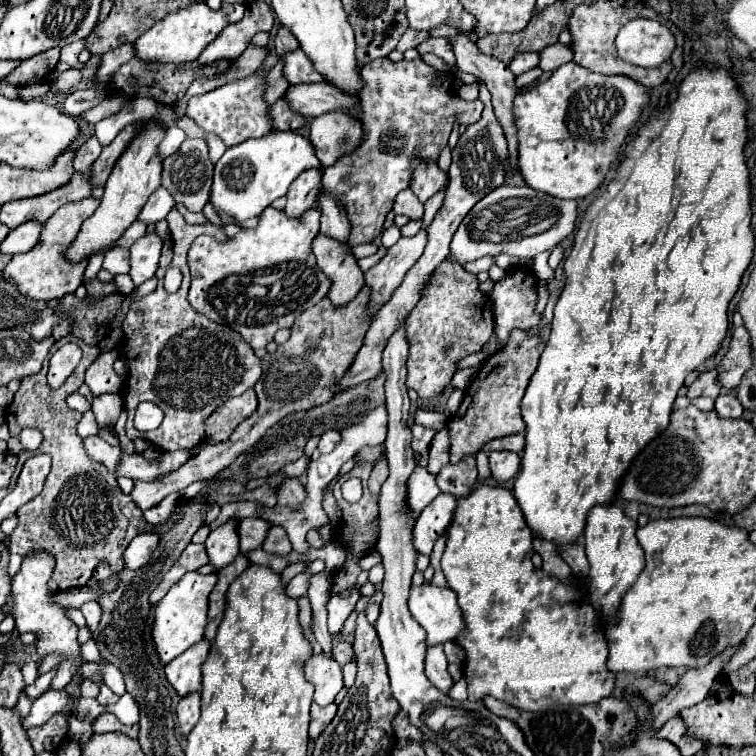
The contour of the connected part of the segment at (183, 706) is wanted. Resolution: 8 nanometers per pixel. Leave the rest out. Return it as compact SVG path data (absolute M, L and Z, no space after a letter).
M191 693L189 697L183 697L177 705L177 727L183 737L187 737L199 721L199 699L199 693Z

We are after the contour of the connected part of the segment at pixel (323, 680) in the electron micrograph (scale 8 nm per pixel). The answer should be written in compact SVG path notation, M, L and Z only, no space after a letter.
M313 655L305 665L305 679L315 687L315 703L327 707L343 689L343 673L335 659Z

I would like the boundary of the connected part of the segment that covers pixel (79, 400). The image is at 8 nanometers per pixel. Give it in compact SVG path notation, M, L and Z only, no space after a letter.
M78 392L69 395L66 399L69 408L84 413L91 408L90 402L81 396Z

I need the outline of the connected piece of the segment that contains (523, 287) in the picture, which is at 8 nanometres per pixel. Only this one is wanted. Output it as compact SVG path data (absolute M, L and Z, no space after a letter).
M521 267L521 283L513 279L515 269L507 271L507 275L495 283L491 299L493 299L493 315L495 315L495 337L497 351L505 347L509 333L513 329L529 329L537 325L541 315L535 313L537 301L537 281L531 269Z

